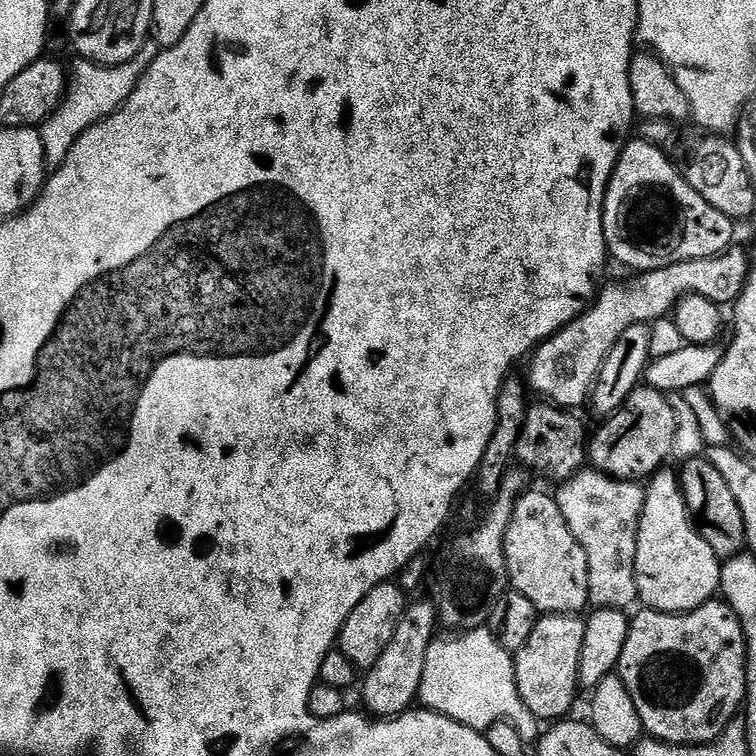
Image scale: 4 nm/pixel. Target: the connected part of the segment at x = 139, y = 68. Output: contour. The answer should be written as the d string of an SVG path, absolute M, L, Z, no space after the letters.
M146 42L125 64L95 64L93 60L77 59L76 65L70 68L68 91L64 93L64 101L52 111L51 116L39 125L38 131L44 147L44 162L49 169L55 170L78 142L78 138L86 130L90 130L98 122L102 122L110 114L114 114L134 94L138 82L146 74L146 70L160 55L161 48L154 42Z

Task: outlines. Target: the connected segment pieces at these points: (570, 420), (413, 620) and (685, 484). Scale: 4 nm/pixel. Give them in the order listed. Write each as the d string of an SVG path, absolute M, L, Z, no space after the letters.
M547 402L533 403L524 415L524 425L518 434L515 463L529 473L537 472L544 480L563 482L576 475L586 464L586 431L576 416L579 415L569 414Z
M431 599L416 600L404 609L404 617L390 638L390 646L382 650L378 662L367 669L364 680L364 704L376 718L395 718L409 711L417 703L422 684L422 670L426 670L426 654L437 639L438 617Z
M707 458L688 460L684 469L679 469L680 493L684 496L688 519L696 525L698 533L712 547L714 554L721 560L731 560L745 551L746 526L742 522L742 510L734 502L734 494L726 486L726 480Z

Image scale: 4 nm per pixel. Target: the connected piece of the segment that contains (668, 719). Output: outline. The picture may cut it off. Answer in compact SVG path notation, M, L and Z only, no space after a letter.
M713 598L708 600L698 610L693 612L658 612L655 610L640 610L635 617L631 617L628 633L626 634L626 644L622 646L622 654L619 662L616 663L615 675L619 676L621 684L630 694L634 702L634 710L638 710L638 718L642 722L645 733L653 740L662 740L665 744L711 744L713 740L724 733L728 723L737 719L736 712L745 707L748 695L748 647L744 641L744 631L740 625L739 618L734 614L734 610L723 599Z

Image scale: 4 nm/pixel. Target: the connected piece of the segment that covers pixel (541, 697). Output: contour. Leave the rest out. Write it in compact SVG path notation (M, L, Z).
M544 614L537 619L534 634L530 634L530 642L526 642L526 646L515 653L518 694L526 710L530 710L537 721L559 722L571 713L568 711L571 710L576 692L580 688L578 662L582 658L583 641L584 620L579 615Z

